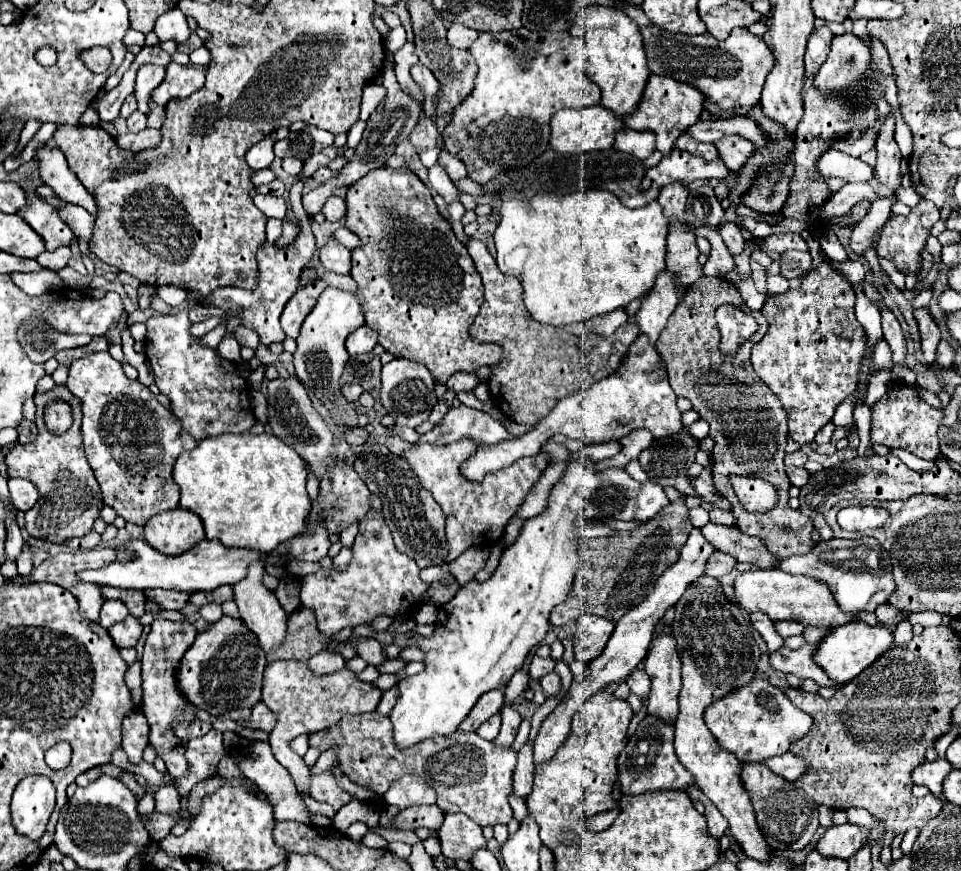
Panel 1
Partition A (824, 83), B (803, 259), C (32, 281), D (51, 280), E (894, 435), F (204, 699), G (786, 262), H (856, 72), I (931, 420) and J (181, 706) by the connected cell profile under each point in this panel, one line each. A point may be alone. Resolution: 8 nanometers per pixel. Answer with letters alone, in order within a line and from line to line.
A H
B G
C D
E I
F
J

